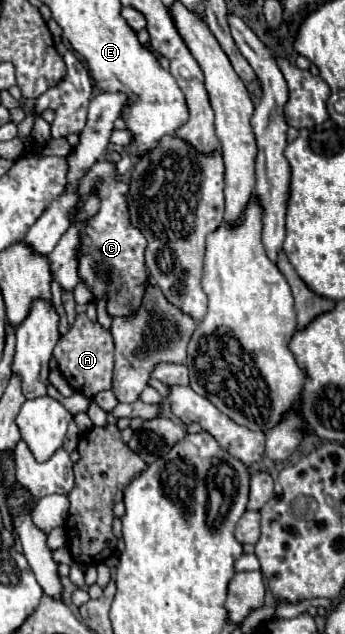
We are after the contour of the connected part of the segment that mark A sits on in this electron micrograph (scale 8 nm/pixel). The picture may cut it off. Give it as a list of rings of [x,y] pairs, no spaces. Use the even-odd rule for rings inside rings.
[[[79,314],[75,324],[69,328],[69,332],[59,340],[59,344],[53,350],[53,356],[59,364],[61,374],[69,382],[69,386],[77,392],[83,392],[85,396],[93,398],[97,392],[111,388],[113,378],[113,338],[107,330],[103,330],[99,324],[93,324],[87,314]]]

